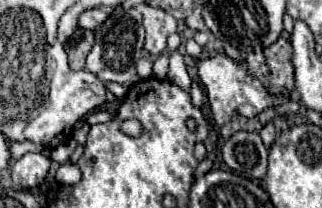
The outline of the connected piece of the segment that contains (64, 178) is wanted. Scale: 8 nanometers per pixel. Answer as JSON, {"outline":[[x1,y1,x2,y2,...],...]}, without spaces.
{"outline":[[65,163,57,169,57,181,61,185,77,185,77,181,81,181,81,171,77,165,73,163]]}

